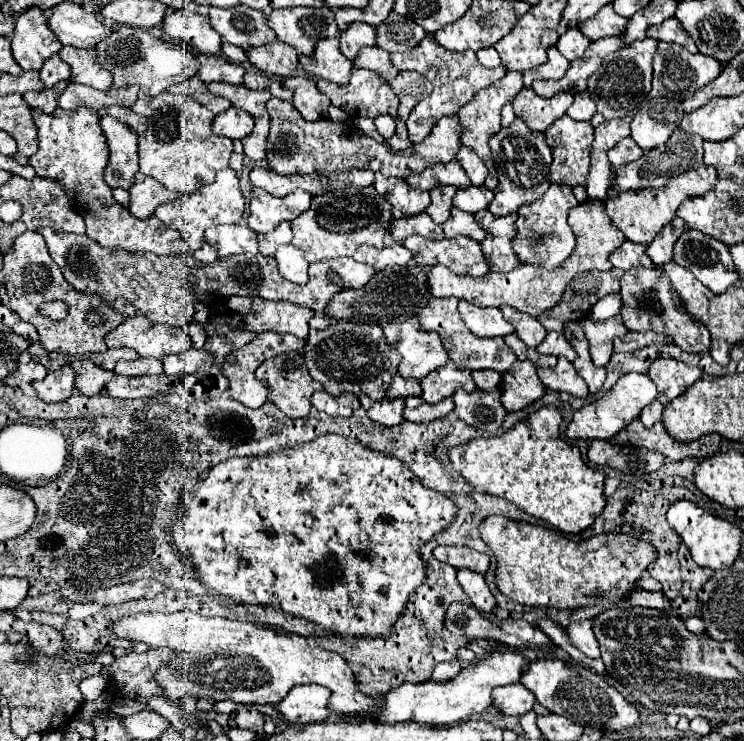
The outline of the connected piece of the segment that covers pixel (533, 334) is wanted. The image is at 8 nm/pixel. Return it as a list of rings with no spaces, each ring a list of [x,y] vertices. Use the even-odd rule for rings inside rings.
[[[502,307],[502,313],[504,313],[504,319],[508,319],[514,329],[516,329],[516,335],[532,349],[536,349],[544,337],[546,337],[546,329],[538,323],[536,317],[532,315],[526,315],[526,313],[520,313],[518,309],[512,309],[512,307]]]

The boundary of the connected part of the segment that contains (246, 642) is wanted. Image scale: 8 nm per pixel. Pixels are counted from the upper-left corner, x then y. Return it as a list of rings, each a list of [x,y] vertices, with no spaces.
[[[178,611],[178,613],[128,615],[128,617],[122,617],[120,621],[116,621],[112,625],[112,631],[120,639],[142,641],[142,643],[148,643],[152,649],[170,647],[174,651],[172,665],[164,665],[164,669],[160,669],[160,673],[156,675],[156,681],[160,681],[160,685],[164,685],[164,693],[168,693],[168,697],[182,699],[186,695],[194,695],[198,699],[208,697],[212,701],[230,699],[240,705],[258,705],[258,703],[264,705],[264,703],[280,703],[294,685],[320,683],[332,691],[328,707],[344,717],[374,715],[378,711],[376,703],[368,695],[364,695],[360,689],[356,689],[352,671],[348,669],[346,661],[338,653],[322,649],[322,647],[310,643],[306,637],[288,633],[284,629],[262,627],[262,625],[248,623],[248,621],[232,621],[232,619],[224,619],[224,617],[204,617],[204,615],[198,615],[192,611]]]

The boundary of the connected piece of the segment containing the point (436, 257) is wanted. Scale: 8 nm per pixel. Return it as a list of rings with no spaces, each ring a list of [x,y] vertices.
[[[408,237],[404,245],[414,253],[414,261],[418,265],[446,265],[452,273],[472,277],[482,277],[490,269],[480,249],[480,243],[468,237],[454,237],[442,241]]]

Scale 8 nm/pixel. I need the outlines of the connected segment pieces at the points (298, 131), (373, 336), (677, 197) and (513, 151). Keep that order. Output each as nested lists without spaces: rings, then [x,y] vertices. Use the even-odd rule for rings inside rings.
[[[270,99],[268,101],[268,113],[270,113],[270,133],[266,139],[266,161],[268,165],[282,175],[292,173],[348,173],[352,169],[370,169],[380,171],[384,177],[400,177],[406,179],[412,173],[422,173],[426,167],[432,167],[436,163],[448,163],[456,157],[460,143],[460,121],[458,117],[442,117],[430,131],[430,135],[408,147],[406,151],[392,151],[384,143],[376,143],[370,137],[364,137],[358,133],[358,129],[352,123],[334,123],[330,119],[320,121],[306,121],[302,115],[294,109],[290,101],[282,99]]]
[[[334,321],[324,331],[310,331],[304,349],[306,365],[310,375],[324,385],[332,397],[344,393],[368,395],[370,399],[384,399],[392,377],[398,373],[400,355],[392,345],[388,345],[382,327],[376,323],[354,323],[354,321]]]
[[[696,165],[696,167],[688,169],[686,173],[672,177],[660,189],[642,189],[642,191],[632,191],[632,193],[620,193],[612,199],[606,199],[604,207],[612,221],[612,227],[620,229],[628,241],[648,245],[662,231],[662,227],[668,225],[672,221],[672,217],[676,217],[676,211],[684,201],[688,201],[696,195],[708,193],[708,189],[712,189],[712,185],[716,185],[716,181],[718,181],[718,173],[714,167]]]
[[[522,119],[516,121],[508,129],[500,129],[490,137],[490,149],[494,157],[494,167],[498,171],[498,187],[494,189],[494,201],[488,207],[492,215],[508,215],[516,213],[520,207],[530,205],[540,199],[550,187],[550,147],[544,141],[544,133],[530,131]]]

